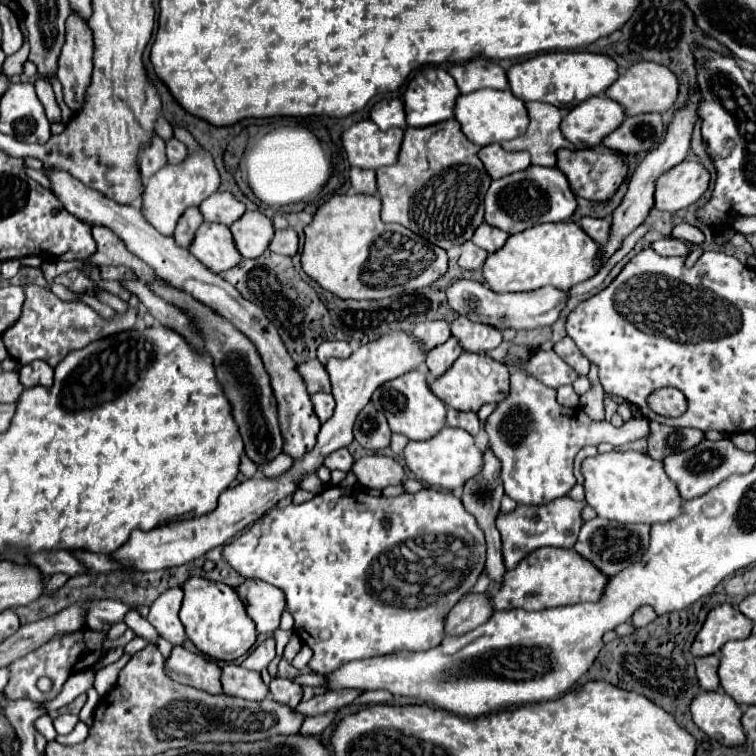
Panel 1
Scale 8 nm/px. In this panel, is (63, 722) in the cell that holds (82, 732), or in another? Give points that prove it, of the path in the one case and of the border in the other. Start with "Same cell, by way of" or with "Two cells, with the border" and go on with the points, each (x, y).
Two cells, with the border (58, 735), (70, 734), (70, 732), (72, 732), (72, 730), (76, 727), (76, 724), (80, 720)

